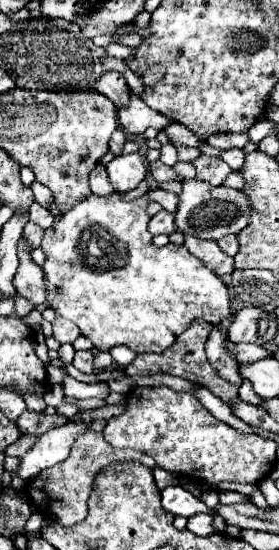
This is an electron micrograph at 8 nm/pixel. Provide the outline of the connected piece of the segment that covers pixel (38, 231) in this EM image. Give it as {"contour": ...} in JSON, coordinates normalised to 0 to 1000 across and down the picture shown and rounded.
{"contour":[[[104,402],[104,405],[90,409],[90,416],[82,416],[82,435],[97,438],[104,453],[140,449],[140,445],[147,445],[147,435],[154,435],[154,416],[147,416],[140,409],[125,409],[125,405]]]}

